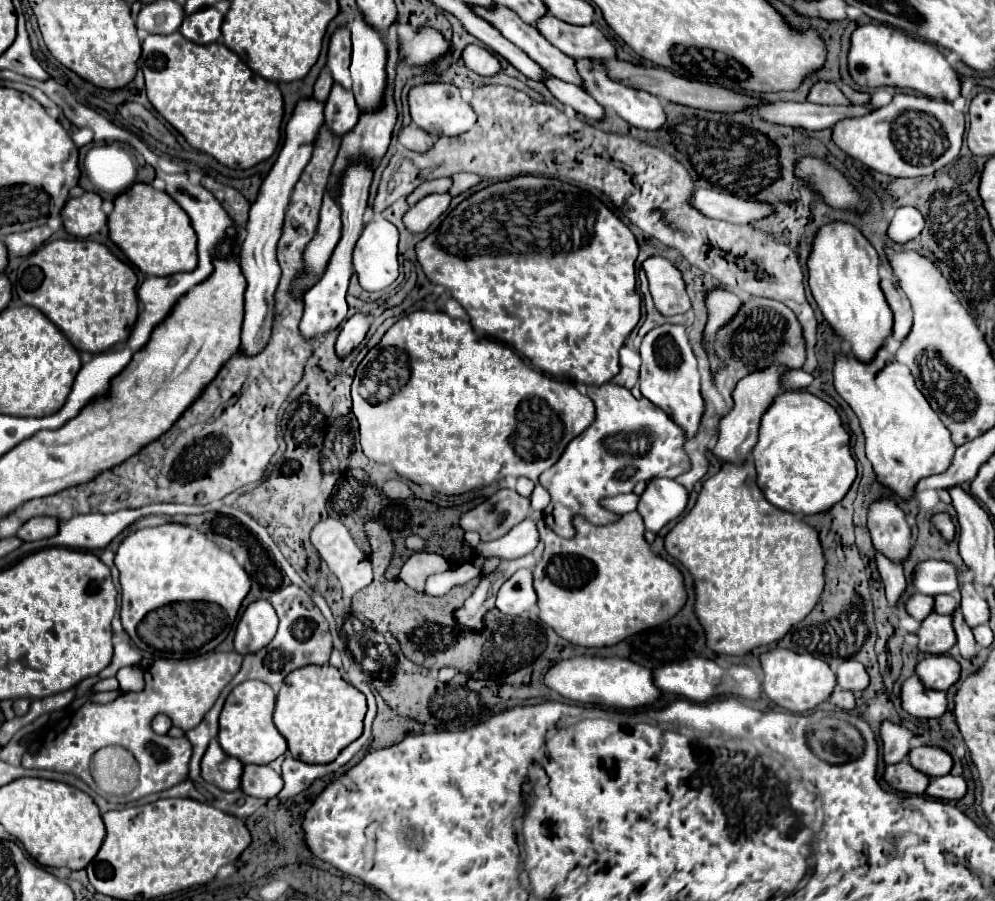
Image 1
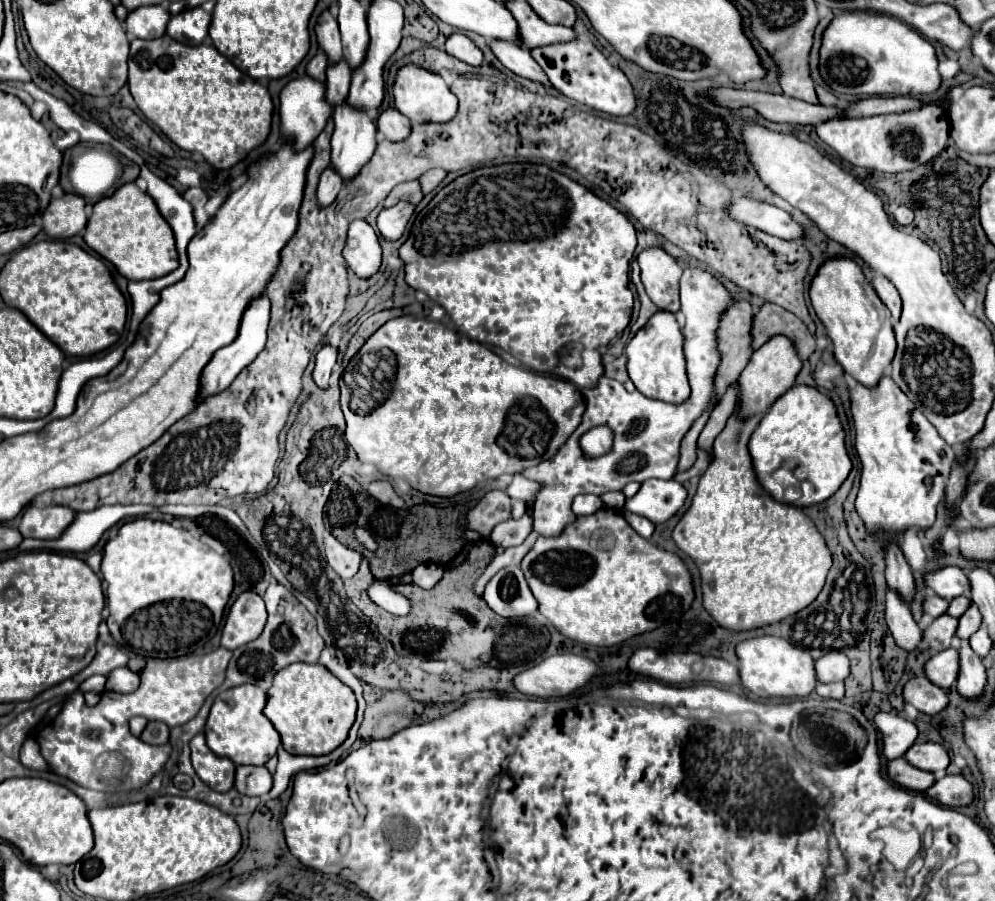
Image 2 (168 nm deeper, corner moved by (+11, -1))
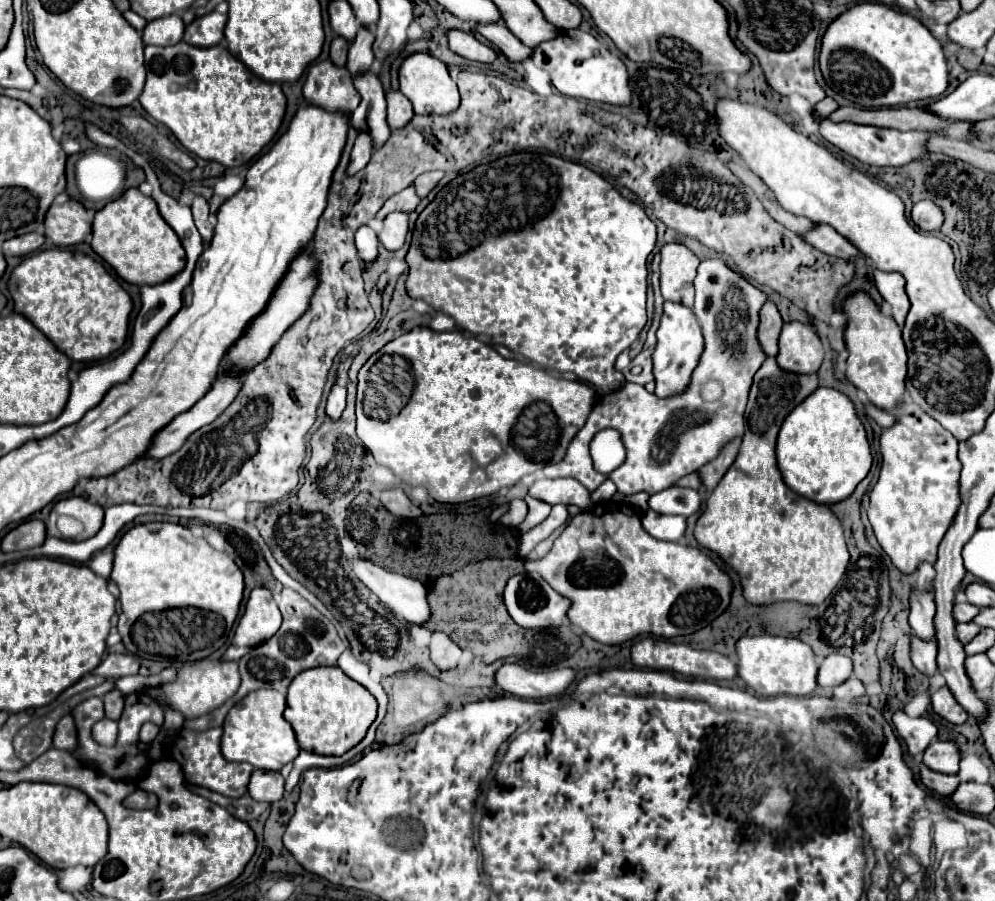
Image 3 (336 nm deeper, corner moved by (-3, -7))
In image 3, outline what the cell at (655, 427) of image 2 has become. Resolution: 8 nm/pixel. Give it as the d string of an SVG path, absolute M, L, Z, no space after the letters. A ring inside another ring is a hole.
M721 259L701 261L695 277L693 313L703 329L705 351L695 369L689 389L673 399L659 399L657 395L647 393L645 387L635 383L625 383L619 391L607 393L593 407L585 427L569 444L565 459L545 467L543 475L549 479L577 479L589 492L596 490L604 480L611 479L617 485L617 491L623 495L633 495L639 491L653 495L675 485L679 477L685 477L687 473L693 473L715 459L719 449L727 441L743 435L743 415L751 381L765 361L765 355L755 337L759 309L765 301L767 295L763 291L731 271ZM711 379L717 379L717 383L723 387L723 395L717 401L707 401L703 397L703 389ZM605 427L617 429L627 449L625 463L611 475L595 471L589 457L589 441L597 431Z

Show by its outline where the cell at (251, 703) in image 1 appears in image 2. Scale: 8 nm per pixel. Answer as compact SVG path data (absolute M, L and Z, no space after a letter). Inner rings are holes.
M251 683L221 691L205 723L205 737L209 749L217 755L225 755L235 765L265 765L281 745L277 729L263 715L265 699L265 691Z

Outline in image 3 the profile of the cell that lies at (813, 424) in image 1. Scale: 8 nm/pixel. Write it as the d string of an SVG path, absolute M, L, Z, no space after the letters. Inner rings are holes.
M819 387L783 421L777 445L777 465L789 489L821 505L847 499L871 469L871 449L853 403L839 391Z

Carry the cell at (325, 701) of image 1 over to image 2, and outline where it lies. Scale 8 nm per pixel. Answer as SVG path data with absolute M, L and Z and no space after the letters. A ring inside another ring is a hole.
M293 663L281 669L267 691L265 717L279 731L283 747L297 755L325 755L345 741L357 713L357 701L345 683L341 683L323 665Z

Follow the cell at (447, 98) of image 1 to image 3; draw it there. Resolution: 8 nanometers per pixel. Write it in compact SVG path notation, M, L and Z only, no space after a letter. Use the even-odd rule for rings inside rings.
M413 53L403 61L399 69L399 85L401 93L413 103L415 115L449 115L459 109L461 95L457 91L457 83L451 79L447 65L429 53Z

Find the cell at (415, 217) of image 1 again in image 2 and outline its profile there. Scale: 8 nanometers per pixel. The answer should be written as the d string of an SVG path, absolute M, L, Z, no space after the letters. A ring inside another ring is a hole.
M399 201L397 205L383 209L377 215L377 229L383 235L383 239L387 239L387 241L399 239L405 231L405 225L407 225L413 209L415 209L415 205L405 203L405 201Z

